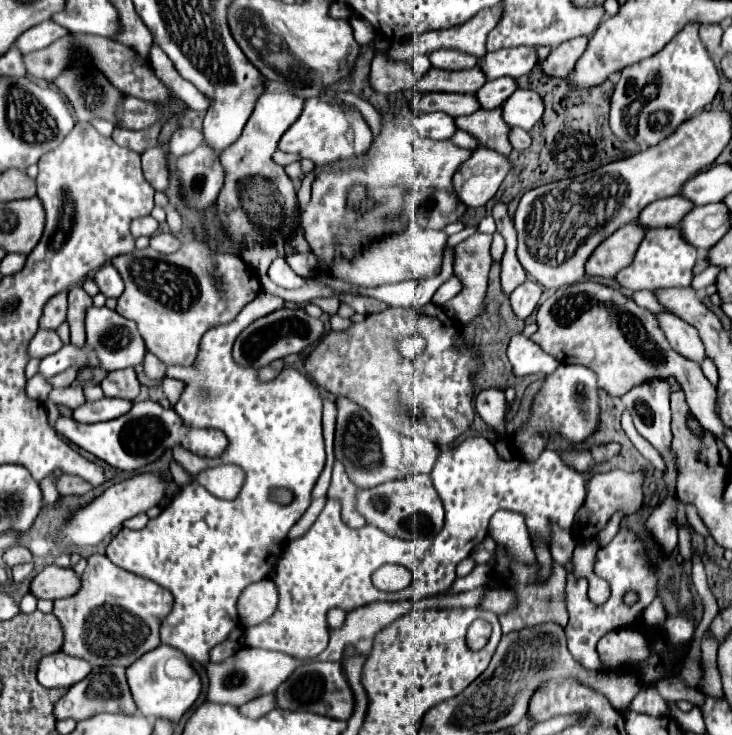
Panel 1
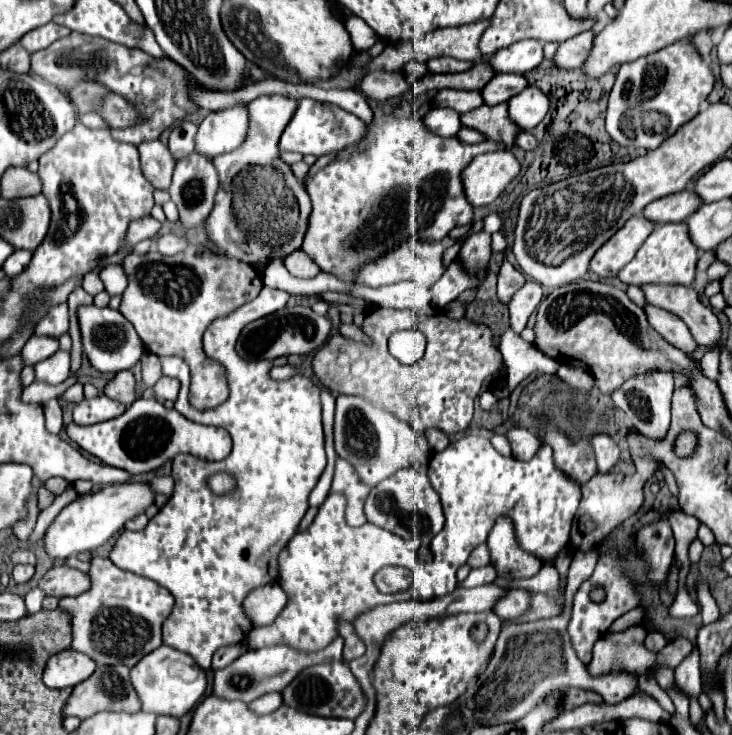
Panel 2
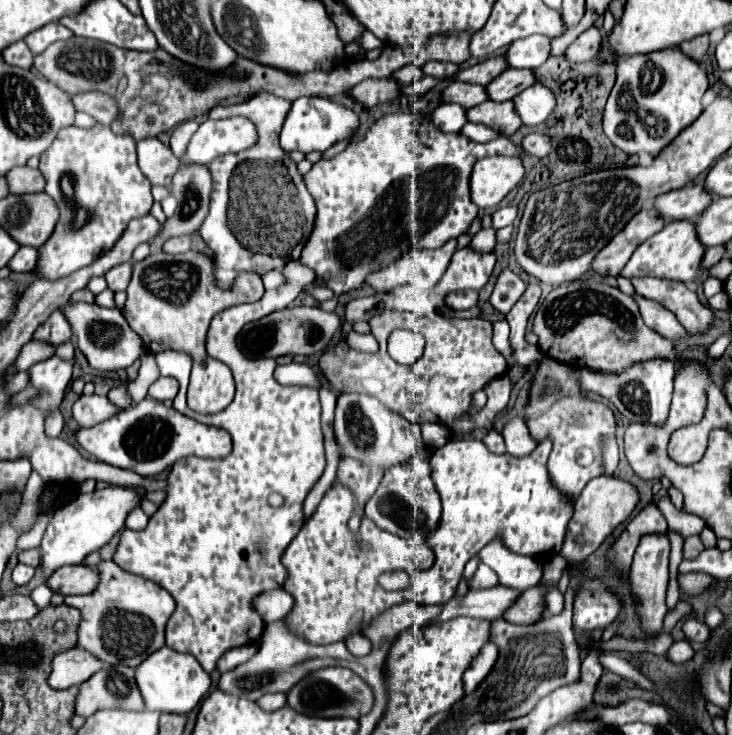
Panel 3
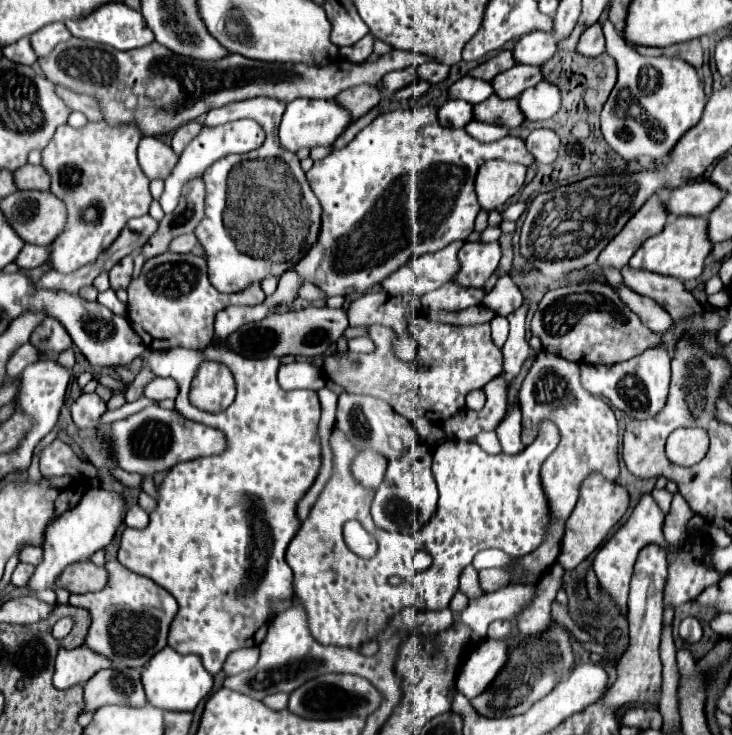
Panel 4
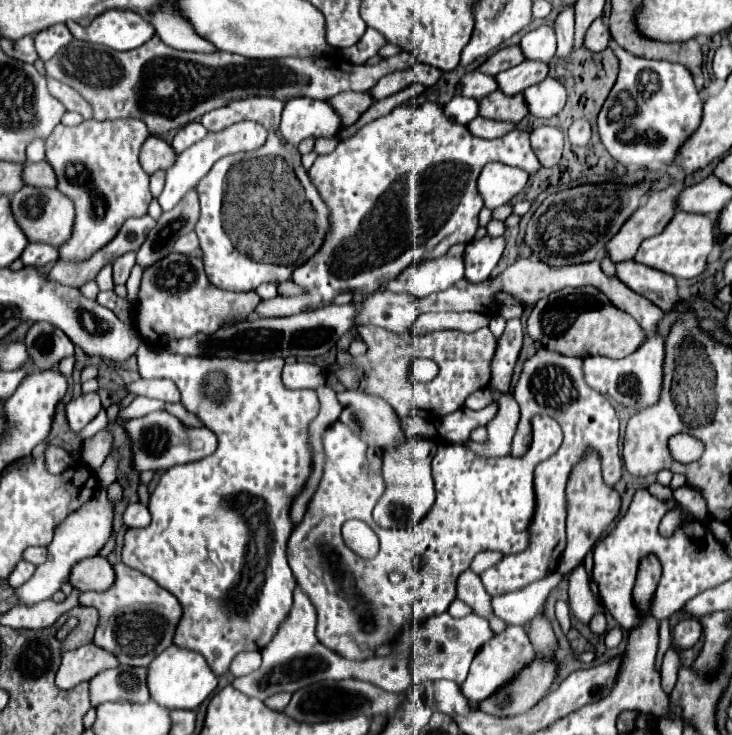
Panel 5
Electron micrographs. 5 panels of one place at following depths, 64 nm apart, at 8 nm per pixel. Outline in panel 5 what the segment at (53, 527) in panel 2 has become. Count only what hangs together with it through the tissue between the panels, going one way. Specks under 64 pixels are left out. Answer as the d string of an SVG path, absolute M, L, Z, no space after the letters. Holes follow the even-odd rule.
M98 490L88 502L84 502L82 508L68 514L68 520L58 524L58 528L54 530L52 542L46 546L48 560L44 564L40 564L36 568L34 576L16 590L18 596L20 596L20 602L34 604L34 602L40 602L40 600L50 600L50 596L54 592L58 592L60 586L68 580L70 568L76 562L80 562L80 560L84 560L88 556L96 556L100 552L100 548L110 540L112 522L114 522L114 506L108 500L106 490Z

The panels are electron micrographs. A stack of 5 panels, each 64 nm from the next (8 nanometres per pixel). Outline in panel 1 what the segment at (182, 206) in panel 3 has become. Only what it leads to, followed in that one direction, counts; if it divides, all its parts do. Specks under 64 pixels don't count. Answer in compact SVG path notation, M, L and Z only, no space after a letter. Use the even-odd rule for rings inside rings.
M202 144L194 152L180 156L176 164L184 200L194 208L210 208L224 186L224 168L218 154L208 144Z

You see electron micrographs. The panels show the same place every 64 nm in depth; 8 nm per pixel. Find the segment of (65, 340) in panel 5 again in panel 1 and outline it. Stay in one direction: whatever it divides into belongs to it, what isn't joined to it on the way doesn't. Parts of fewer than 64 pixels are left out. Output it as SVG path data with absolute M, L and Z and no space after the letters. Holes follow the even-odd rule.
M60 292L52 296L52 300L48 300L40 318L40 328L56 330L66 320L66 294L68 292Z

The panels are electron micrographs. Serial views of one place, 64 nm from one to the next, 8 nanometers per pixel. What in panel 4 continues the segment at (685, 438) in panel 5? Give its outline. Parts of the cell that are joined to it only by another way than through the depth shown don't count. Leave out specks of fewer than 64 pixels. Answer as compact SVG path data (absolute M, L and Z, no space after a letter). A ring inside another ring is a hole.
M688 428L686 432L672 432L666 442L666 456L678 466L692 466L708 452L708 434L704 428Z

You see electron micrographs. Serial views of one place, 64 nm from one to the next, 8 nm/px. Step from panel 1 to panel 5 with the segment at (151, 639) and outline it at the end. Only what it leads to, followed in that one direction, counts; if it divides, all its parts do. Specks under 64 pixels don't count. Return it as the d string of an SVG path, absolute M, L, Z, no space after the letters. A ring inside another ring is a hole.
M116 562L112 568L116 572L116 580L108 590L84 592L78 598L80 606L92 606L100 616L92 644L114 654L122 666L148 666L172 644L178 620L182 616L182 606L168 590L160 588L146 574L132 570L122 562Z

